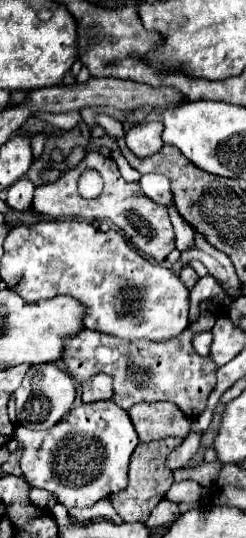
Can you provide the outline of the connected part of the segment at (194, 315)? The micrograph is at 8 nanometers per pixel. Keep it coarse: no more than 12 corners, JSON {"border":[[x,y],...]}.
{"border":[[213,276],[199,278],[190,291],[189,321],[199,317],[199,304],[222,293]]}

